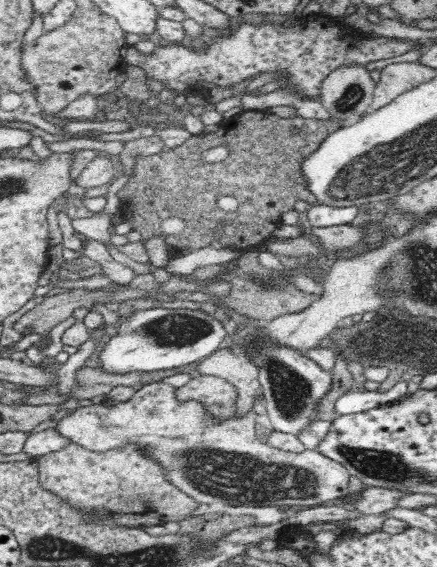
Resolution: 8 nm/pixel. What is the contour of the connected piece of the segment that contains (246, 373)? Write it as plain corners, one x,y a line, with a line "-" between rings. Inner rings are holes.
236,344
233,349
216,350
193,366
200,373
222,378
236,388
235,418
244,419
248,413
253,412
261,384
258,368
254,362
250,362
244,346

